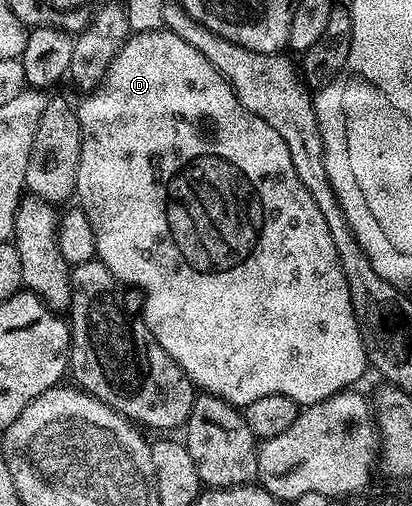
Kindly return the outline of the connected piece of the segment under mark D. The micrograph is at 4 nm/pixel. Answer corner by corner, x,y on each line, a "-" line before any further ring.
167,29
137,31
125,40
120,51
112,59
103,79
83,97
85,99
78,103
82,149
78,161
75,198
78,200
79,206
83,207
86,217
94,229
96,258
106,265
106,269
110,269
112,276
121,284
127,285
129,283
132,287
141,287
144,290
144,311
142,310
144,324
148,326
150,333
158,341
158,345
162,345
162,349
166,349
168,356
187,373
193,384
201,392
216,395
237,409
250,405
250,401
258,401
258,397
270,397
271,395
290,397
295,403
301,405
321,403
323,399
329,399
332,395
338,395
341,391
356,385
356,382
363,377
364,370
369,370
370,364
368,354
364,351
364,342
360,336
358,321
354,317
350,289
346,285
346,277
342,273
342,265
338,261
338,249
334,249
334,237
330,233
330,229
326,229
326,221
322,218
322,212
319,211
314,197
310,197
310,193
306,193
306,185
302,185
302,181
298,181
298,173
294,169
294,164
290,162
290,149
286,149
286,141
282,141
282,137
278,137
278,133
274,133
274,129
270,129
270,125
266,125
266,121
262,121
262,117
250,113
250,109
246,109
242,105
242,101
238,101
238,97
232,92
231,85
225,81
222,73
218,73
218,69
214,69
214,65
210,65
210,61
206,61
206,57
202,57
202,53
198,53
198,49
194,49
194,45
182,41
182,37
178,37
173,31

